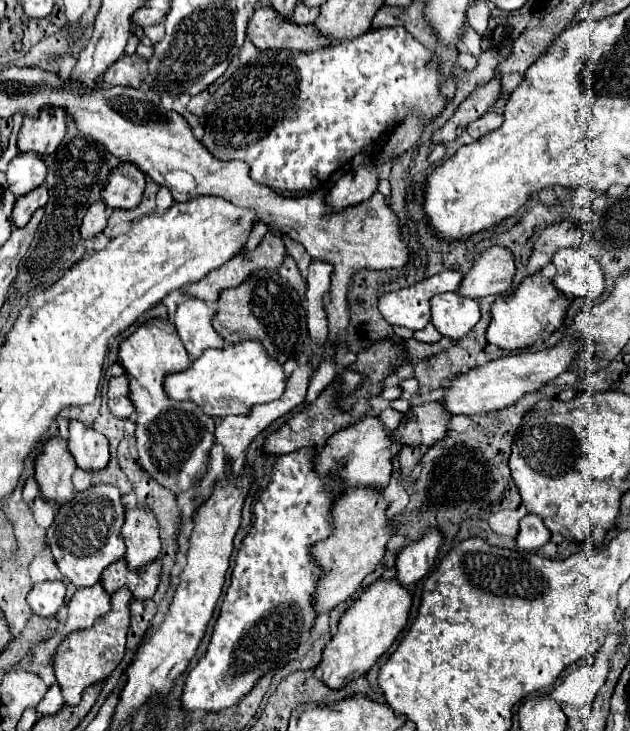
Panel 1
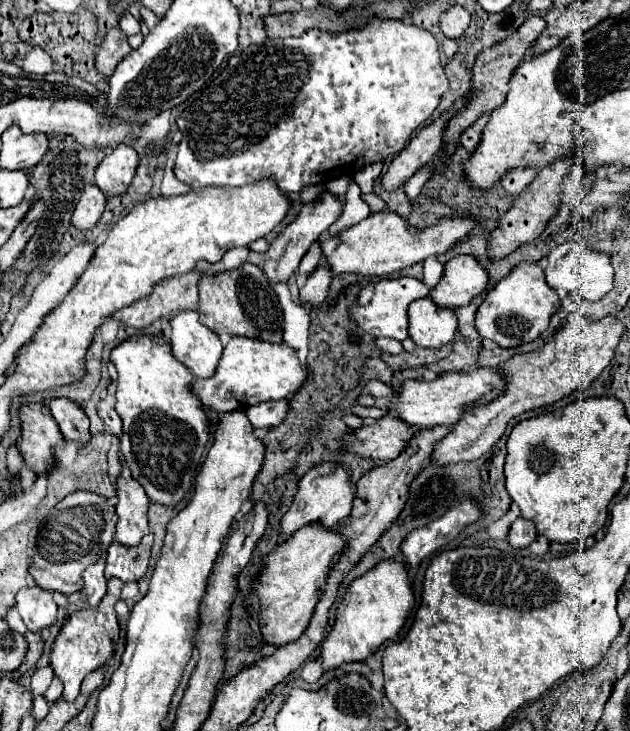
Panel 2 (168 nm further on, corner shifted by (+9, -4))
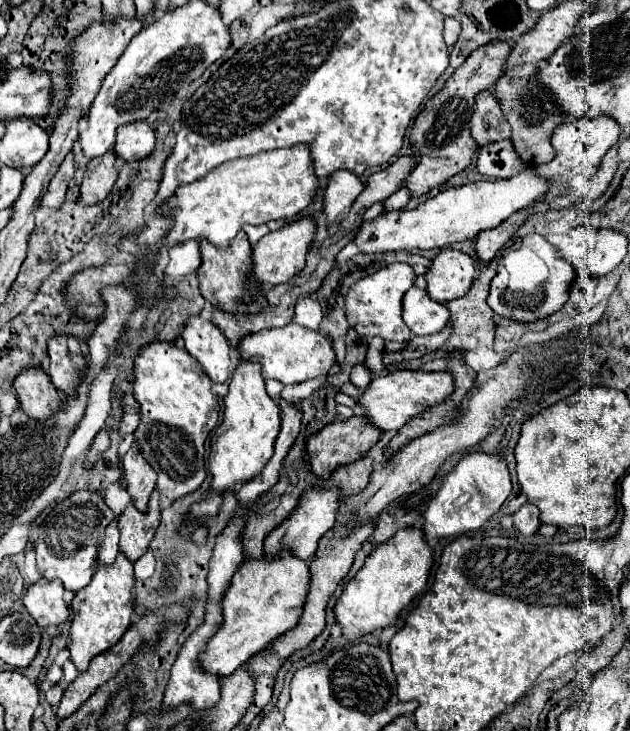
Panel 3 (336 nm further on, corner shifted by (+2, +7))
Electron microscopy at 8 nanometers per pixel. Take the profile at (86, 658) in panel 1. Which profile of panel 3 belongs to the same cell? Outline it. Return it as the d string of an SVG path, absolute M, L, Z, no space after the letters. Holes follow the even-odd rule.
M124 553L116 557L112 565L100 565L92 577L92 583L80 589L72 603L72 627L70 627L70 659L80 669L86 671L92 657L110 649L132 623L132 587L134 587L134 563L128 561Z

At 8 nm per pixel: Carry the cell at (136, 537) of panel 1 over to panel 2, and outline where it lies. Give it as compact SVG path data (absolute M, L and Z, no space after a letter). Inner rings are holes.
M119 476L117 480L117 534L115 540L127 548L141 544L141 538L149 534L147 526L147 508L149 508L149 498L145 490L141 488L139 482L133 478L123 478Z

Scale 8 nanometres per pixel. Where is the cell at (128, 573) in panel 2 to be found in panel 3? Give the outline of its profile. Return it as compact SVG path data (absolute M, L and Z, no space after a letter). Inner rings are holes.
M156 491L148 501L146 511L138 511L130 501L124 513L118 517L120 551L126 553L130 561L138 561L148 549L158 525L160 525L160 495Z

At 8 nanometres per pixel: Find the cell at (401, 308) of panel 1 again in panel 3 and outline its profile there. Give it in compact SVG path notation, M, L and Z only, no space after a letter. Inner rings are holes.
M392 263L360 281L356 281L348 295L346 295L346 319L350 327L360 337L382 337L390 341L408 343L410 341L410 329L402 321L402 297L404 293L414 285L414 271L406 263Z

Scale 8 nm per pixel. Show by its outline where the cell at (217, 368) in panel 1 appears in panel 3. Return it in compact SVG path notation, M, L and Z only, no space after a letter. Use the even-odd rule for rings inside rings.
M298 323L284 325L280 329L266 329L254 335L248 335L238 345L240 361L256 361L262 365L264 379L278 379L284 385L302 383L318 375L328 375L336 361L332 339L326 333L306 329Z

